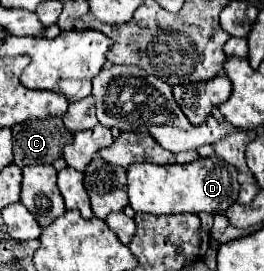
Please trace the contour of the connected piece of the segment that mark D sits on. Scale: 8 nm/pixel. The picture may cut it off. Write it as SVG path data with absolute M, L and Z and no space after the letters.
M199 158L191 164L131 164L127 168L127 188L129 204L135 212L149 212L155 216L161 214L197 214L197 212L225 212L227 206L237 202L239 194L239 172L223 162L213 158Z

